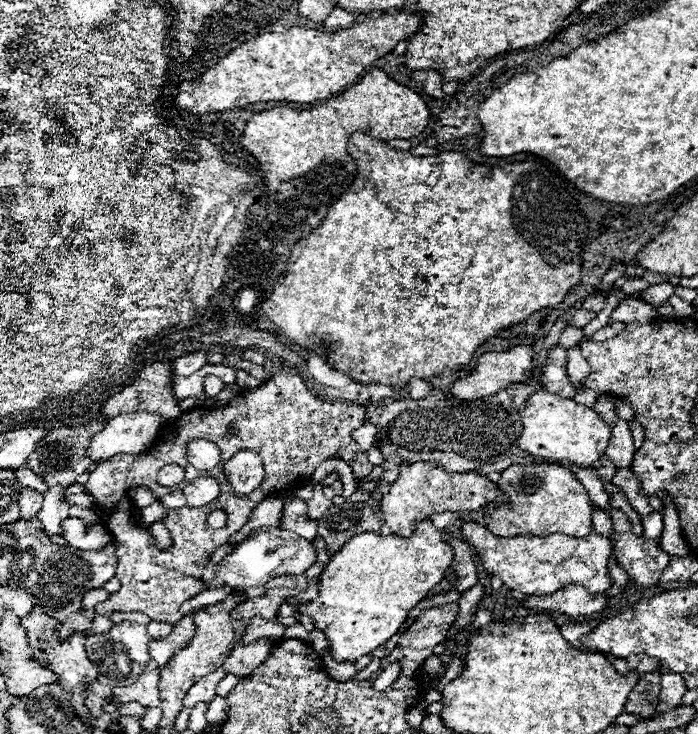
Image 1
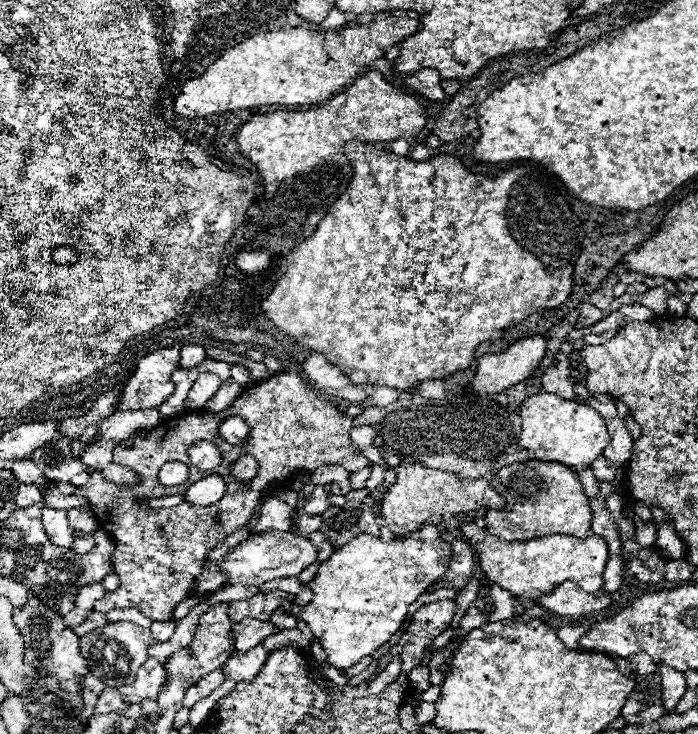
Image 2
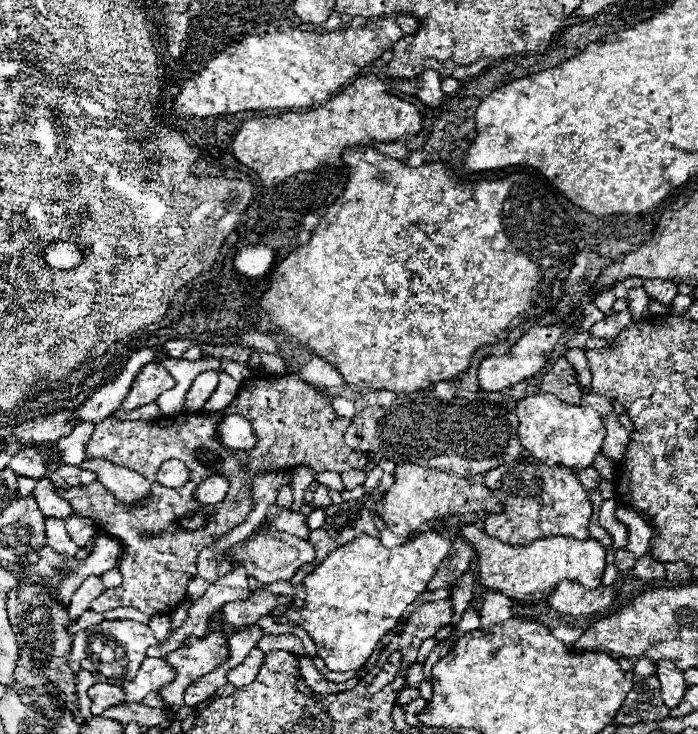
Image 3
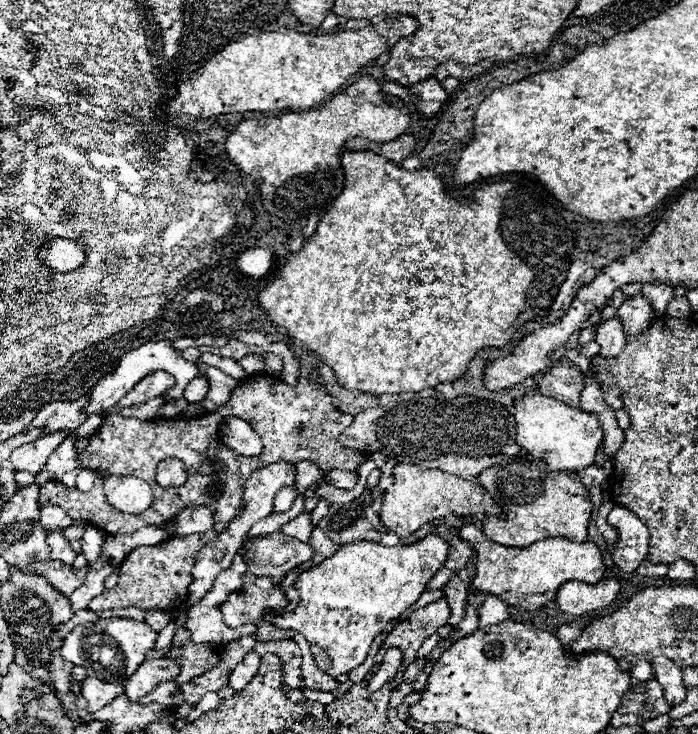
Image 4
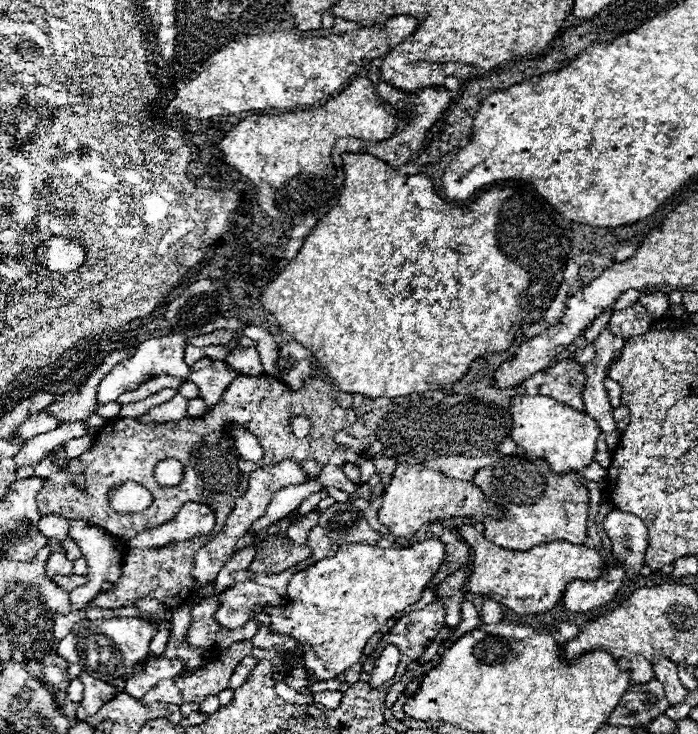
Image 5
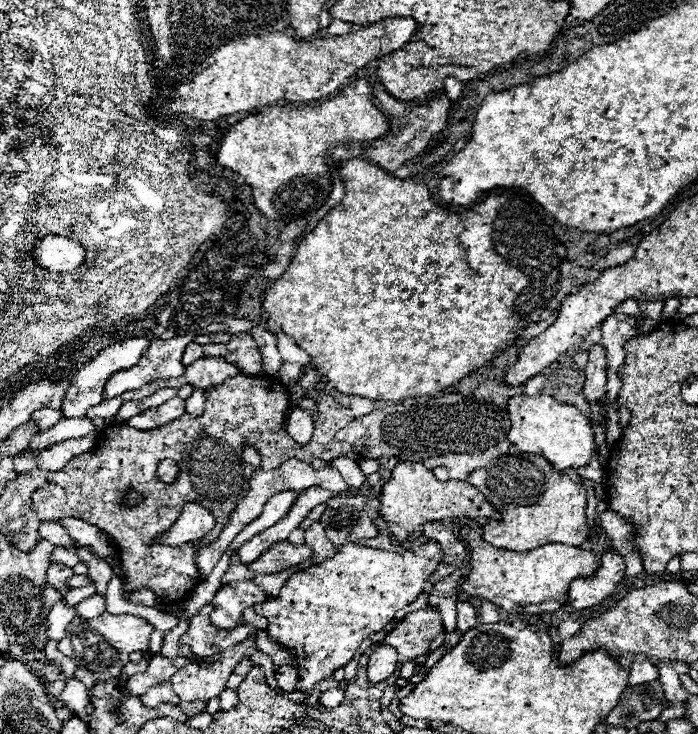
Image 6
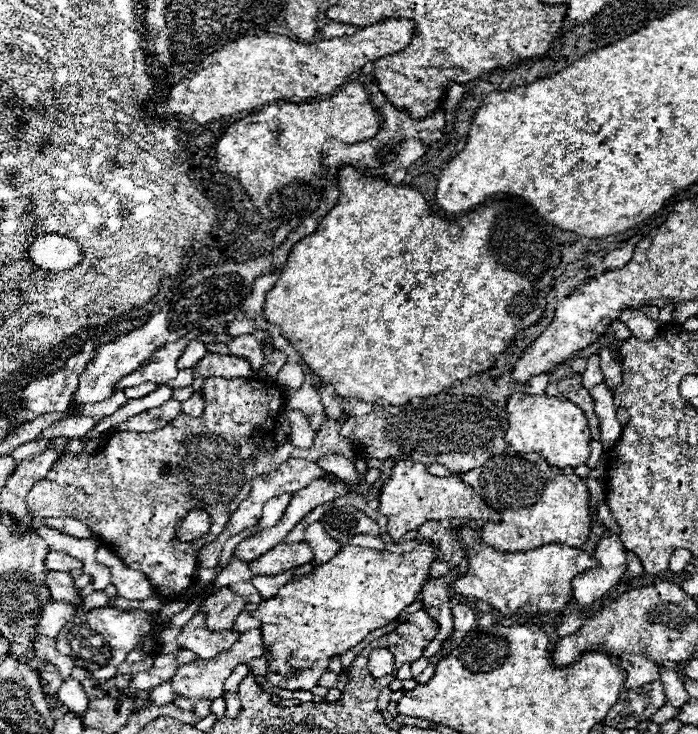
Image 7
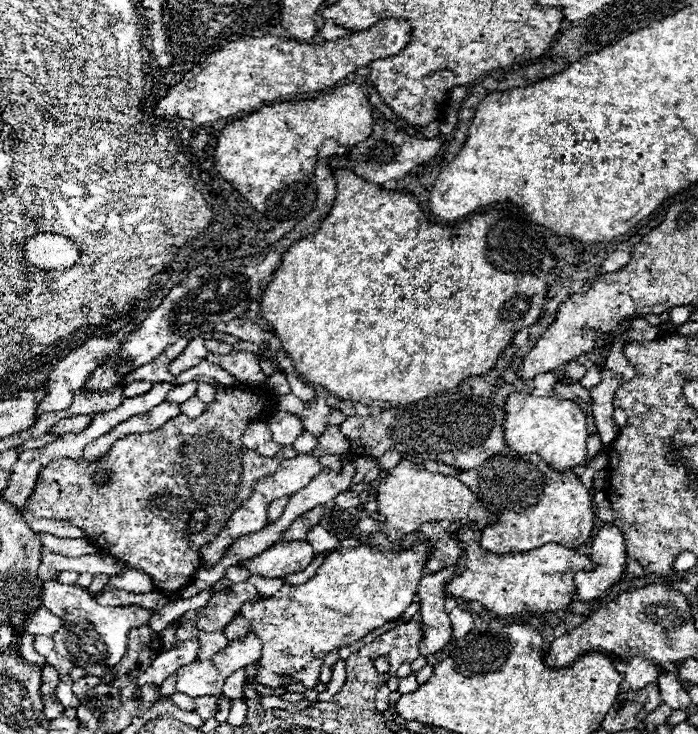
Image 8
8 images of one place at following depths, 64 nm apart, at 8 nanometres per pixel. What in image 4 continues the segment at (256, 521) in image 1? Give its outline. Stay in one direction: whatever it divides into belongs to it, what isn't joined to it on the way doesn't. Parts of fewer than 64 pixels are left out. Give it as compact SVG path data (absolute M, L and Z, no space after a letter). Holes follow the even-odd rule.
M300 514L300 516L294 518L292 522L284 524L280 530L282 530L286 536L292 536L292 538L296 538L296 540L300 540L300 542L308 542L310 532L314 530L314 526L312 526L312 522L310 522L310 514Z

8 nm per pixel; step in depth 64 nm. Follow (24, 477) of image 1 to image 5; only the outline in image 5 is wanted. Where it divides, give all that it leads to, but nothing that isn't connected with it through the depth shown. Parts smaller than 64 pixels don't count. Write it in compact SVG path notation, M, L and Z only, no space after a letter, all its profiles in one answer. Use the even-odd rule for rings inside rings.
M70 422L70 424L60 424L58 428L46 432L46 434L38 434L34 438L30 438L22 450L14 456L14 462L18 466L34 466L38 464L44 456L42 454L48 454L52 452L54 448L62 446L64 442L72 440L72 438L80 438L80 436L86 436L88 434L88 426L84 422Z

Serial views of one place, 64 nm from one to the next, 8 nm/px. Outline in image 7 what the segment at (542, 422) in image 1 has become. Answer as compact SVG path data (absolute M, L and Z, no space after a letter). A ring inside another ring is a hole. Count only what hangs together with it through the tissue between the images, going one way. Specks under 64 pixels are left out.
M512 394L506 404L508 412L508 430L506 442L516 452L538 452L550 466L568 468L586 464L590 456L590 428L584 412L568 402L554 396L536 396L536 394Z

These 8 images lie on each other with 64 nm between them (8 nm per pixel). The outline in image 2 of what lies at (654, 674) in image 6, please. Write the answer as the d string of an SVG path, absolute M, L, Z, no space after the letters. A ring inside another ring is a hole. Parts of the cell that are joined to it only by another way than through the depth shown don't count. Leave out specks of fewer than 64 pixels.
M640 654L638 658L634 656L632 658L632 670L636 672L636 674L652 674L652 672L656 672L656 662L650 658L650 656L644 656L644 654Z

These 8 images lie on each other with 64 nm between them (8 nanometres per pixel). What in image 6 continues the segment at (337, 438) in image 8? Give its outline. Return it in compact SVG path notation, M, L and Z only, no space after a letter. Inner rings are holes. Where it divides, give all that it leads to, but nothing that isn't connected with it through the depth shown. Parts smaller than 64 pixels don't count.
M238 374L206 390L206 410L202 416L194 418L184 414L154 430L126 428L126 424L104 428L90 452L70 458L62 470L48 474L46 482L32 492L32 508L40 520L80 518L96 526L114 542L128 578L126 590L146 586L162 604L176 604L198 584L196 552L218 538L230 512L248 492L248 480L256 466L240 458L246 446L258 450L262 456L260 468L264 470L274 470L290 458L312 462L316 458L332 460L346 456L358 460L350 444L336 440L336 432L354 420L352 410L340 406L330 394L322 396L324 382L310 392L318 402L320 418L316 420L312 440L304 446L296 444L286 432L286 414L292 408L286 388L272 376ZM166 458L178 464L178 478L172 484L164 484L156 476L158 464ZM126 490L138 492L144 502L134 508L122 506L122 494ZM188 502L208 508L216 520L216 528L194 542L178 546L156 544L154 540L172 528Z

